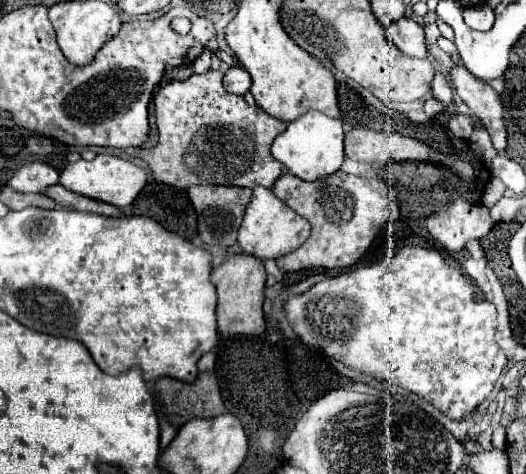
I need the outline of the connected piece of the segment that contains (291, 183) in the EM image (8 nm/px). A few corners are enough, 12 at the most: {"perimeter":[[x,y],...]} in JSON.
{"perimeter":[[282,174],[272,192],[311,224],[286,272],[350,268],[400,216],[380,178]]}

